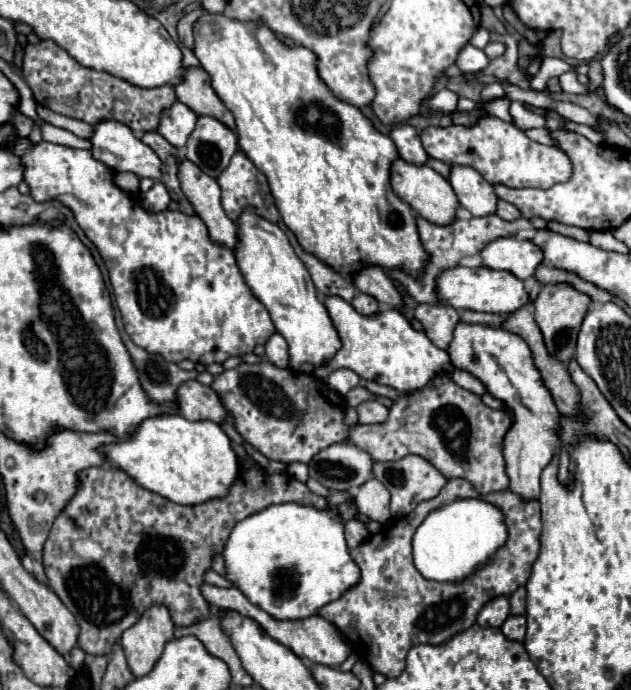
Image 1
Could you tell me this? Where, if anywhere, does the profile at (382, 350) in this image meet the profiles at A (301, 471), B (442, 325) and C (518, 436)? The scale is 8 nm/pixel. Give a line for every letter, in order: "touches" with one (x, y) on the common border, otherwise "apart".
A: apart
B: touches (431, 341)
C: touches (448, 357)

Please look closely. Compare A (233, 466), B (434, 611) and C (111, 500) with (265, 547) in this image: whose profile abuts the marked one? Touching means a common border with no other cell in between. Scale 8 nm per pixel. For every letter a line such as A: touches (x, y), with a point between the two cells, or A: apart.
A: apart
B: touches (350, 586)
C: touches (270, 506)

